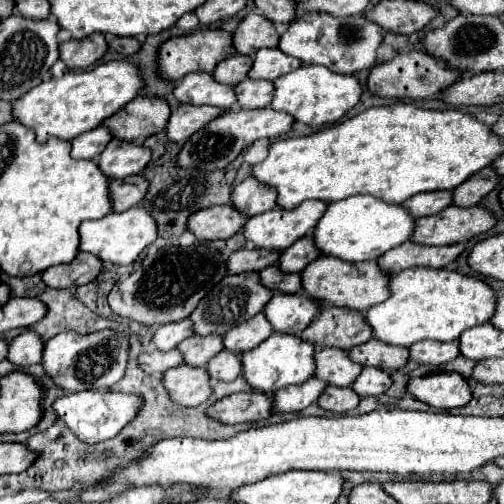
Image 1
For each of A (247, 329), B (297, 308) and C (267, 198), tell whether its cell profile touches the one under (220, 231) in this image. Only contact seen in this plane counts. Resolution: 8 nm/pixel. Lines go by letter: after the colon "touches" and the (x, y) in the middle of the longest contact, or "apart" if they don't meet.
A: apart
B: apart
C: touches (240, 210)

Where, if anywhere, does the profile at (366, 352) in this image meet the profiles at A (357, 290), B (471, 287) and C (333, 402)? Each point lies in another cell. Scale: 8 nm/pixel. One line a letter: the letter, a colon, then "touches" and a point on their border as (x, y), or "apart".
A: apart
B: touches (389, 344)
C: apart

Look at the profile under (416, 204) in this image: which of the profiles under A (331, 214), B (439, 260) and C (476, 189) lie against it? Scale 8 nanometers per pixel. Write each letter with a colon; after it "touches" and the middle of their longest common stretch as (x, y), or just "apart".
A: touches (408, 212)
B: apart
C: touches (453, 197)

